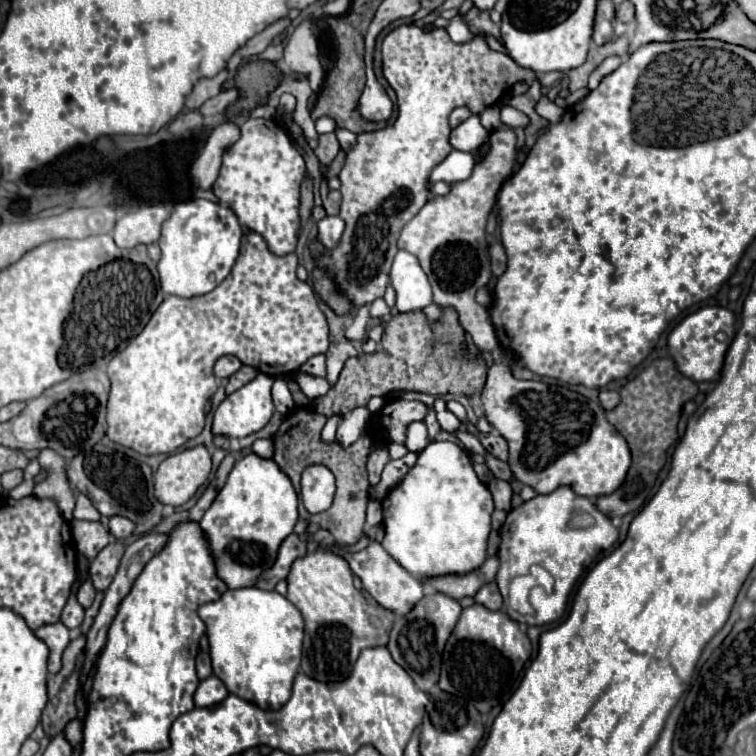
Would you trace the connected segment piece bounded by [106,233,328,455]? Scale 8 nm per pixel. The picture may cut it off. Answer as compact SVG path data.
M250 233L250 235L244 235L242 237L242 247L240 247L240 255L230 271L230 275L210 293L206 295L200 295L200 297L190 297L190 299L182 299L182 297L166 297L162 301L162 305L154 311L154 315L150 317L148 325L142 329L142 333L124 349L120 351L118 355L114 355L114 359L108 363L108 379L112 383L112 389L110 389L110 397L108 397L108 431L106 435L118 443L118 445L124 445L124 447L130 447L134 449L136 453L142 453L142 455L160 455L160 453L172 453L176 451L178 447L182 447L186 441L194 439L196 435L202 433L204 429L204 405L208 403L208 399L216 393L218 389L218 379L214 375L214 363L224 357L224 355L232 355L238 357L244 365L250 365L254 369L258 369L260 373L264 375L270 375L270 377L280 377L280 375L290 375L294 371L300 369L300 365L304 365L310 357L314 355L320 355L320 353L326 353L328 349L328 323L326 323L326 317L324 313L318 309L318 303L316 303L316 297L312 293L312 289L298 281L296 279L296 267L298 267L298 259L296 255L274 255L270 253L266 241L258 235L258 233Z

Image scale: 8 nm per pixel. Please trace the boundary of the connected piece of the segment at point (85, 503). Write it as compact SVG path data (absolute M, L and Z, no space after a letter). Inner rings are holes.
M80 493L80 495L76 497L74 519L86 519L86 521L98 521L98 519L100 519L98 511L94 509L94 505L90 503L90 499L88 499L84 493Z

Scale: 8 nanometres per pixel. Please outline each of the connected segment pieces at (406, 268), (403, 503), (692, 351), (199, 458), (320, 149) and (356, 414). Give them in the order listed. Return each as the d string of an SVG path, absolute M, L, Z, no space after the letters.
M398 251L390 271L390 283L396 291L396 309L400 313L420 311L432 303L432 289L418 259L408 251Z
M432 441L418 457L416 465L382 501L384 539L382 547L416 579L432 579L440 575L466 575L478 569L486 559L486 543L490 535L490 515L494 501L488 487L476 477L468 453L451 441Z
M702 307L680 321L668 335L668 351L682 375L694 381L716 381L720 377L724 355L736 335L736 317L730 309L724 307Z
M204 445L166 457L154 475L154 495L160 503L180 507L208 479L212 469Z
M334 133L320 135L318 147L314 149L314 153L316 153L318 161L320 161L320 171L322 171L322 175L326 175L326 171L328 171L332 159L334 159L336 153L338 153L338 139L336 139L336 135L334 135Z
M358 407L350 415L346 415L346 419L342 419L342 423L338 425L336 443L340 447L350 447L364 433L364 429L368 427L370 415L372 413L366 407Z

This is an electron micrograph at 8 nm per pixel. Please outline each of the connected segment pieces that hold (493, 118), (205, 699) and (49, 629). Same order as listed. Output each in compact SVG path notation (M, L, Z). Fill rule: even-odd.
M490 105L490 107L486 107L478 117L480 117L482 125L484 125L488 131L496 131L496 129L500 129L500 127L502 127L498 105Z
M212 675L204 681L200 681L200 685L194 693L194 703L196 703L196 707L210 707L210 705L226 699L226 695L228 695L228 691L226 691L224 683Z
M54 623L54 625L44 625L40 629L34 631L34 635L38 639L42 639L48 649L50 649L50 657L48 657L48 673L56 675L60 671L60 659L64 649L70 643L70 631L64 623Z

